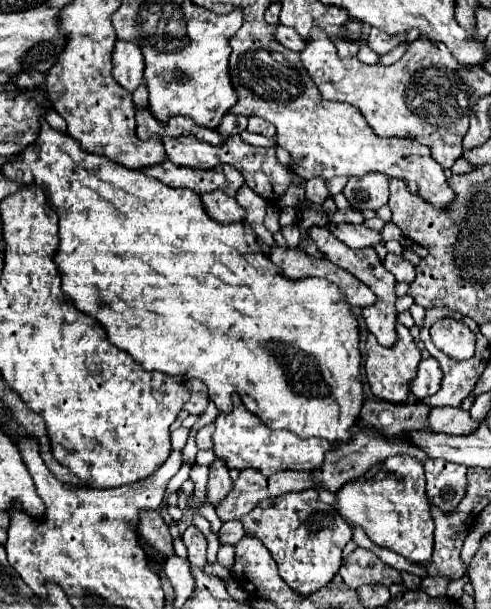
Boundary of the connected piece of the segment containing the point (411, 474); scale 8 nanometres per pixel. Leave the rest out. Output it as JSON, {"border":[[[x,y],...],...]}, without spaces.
{"border":[[[398,455],[384,461],[384,469],[372,479],[346,483],[338,493],[338,513],[364,529],[368,539],[386,547],[414,563],[428,565],[432,561],[434,521],[430,515],[430,501],[424,489],[424,467],[416,457]]]}

